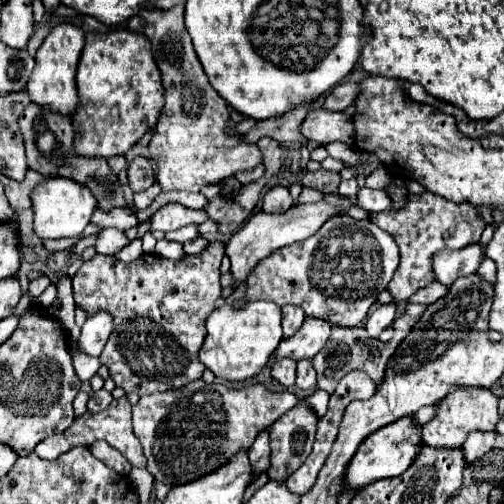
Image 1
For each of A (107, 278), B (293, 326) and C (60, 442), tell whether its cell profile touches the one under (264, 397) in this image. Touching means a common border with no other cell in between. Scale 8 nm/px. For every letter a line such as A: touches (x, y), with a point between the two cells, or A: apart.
A: touches (171, 389)
B: apart
C: touches (138, 437)

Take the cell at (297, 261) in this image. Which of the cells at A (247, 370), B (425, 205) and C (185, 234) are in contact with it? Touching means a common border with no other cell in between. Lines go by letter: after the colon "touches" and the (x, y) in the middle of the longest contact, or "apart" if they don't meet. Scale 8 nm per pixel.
A: touches (264, 300)
B: touches (396, 244)
C: apart

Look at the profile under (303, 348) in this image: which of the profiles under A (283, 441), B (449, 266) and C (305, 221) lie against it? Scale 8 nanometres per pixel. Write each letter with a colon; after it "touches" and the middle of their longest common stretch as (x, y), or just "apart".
A: apart
B: apart
C: apart

